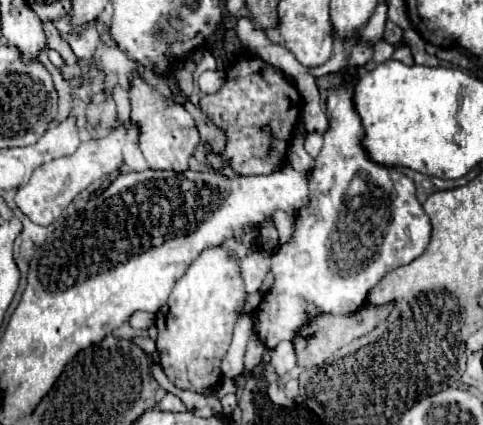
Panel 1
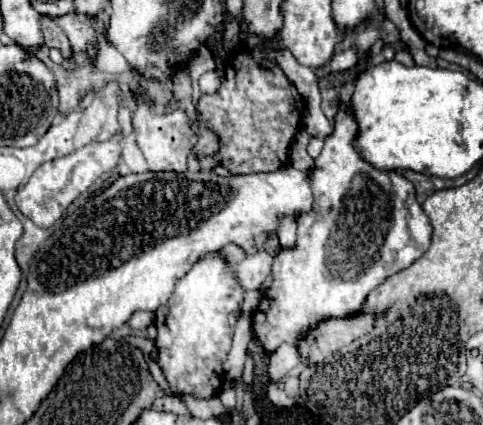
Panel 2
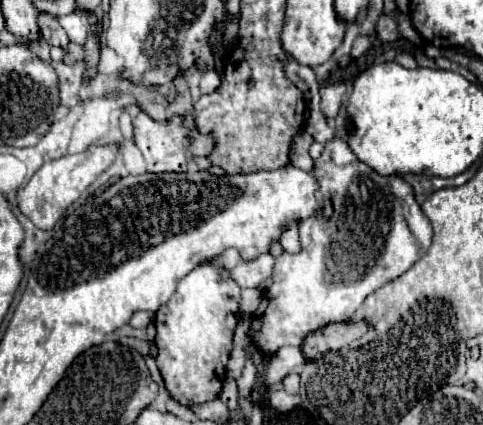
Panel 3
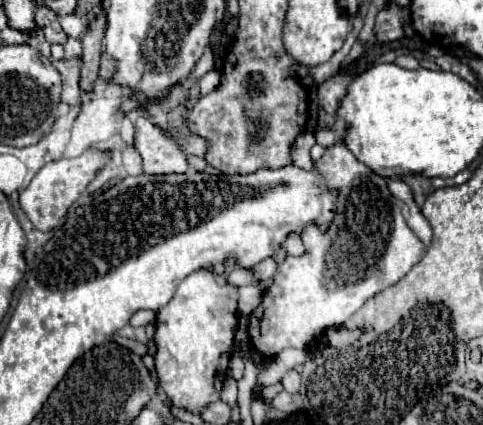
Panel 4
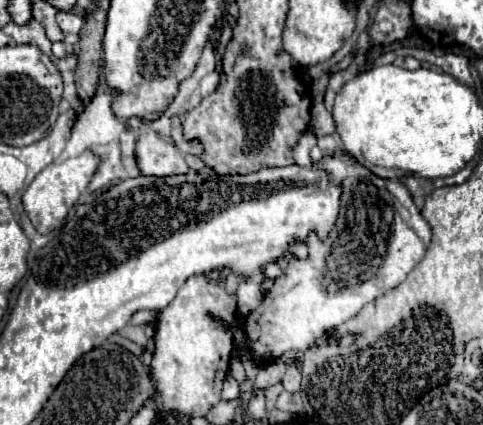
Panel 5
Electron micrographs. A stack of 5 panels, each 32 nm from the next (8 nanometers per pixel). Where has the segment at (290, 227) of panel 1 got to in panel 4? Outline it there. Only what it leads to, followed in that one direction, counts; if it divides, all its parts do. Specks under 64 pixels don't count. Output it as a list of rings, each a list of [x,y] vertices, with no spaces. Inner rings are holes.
[[[292,233],[283,243],[283,248],[289,255],[300,256],[304,254],[305,248],[298,234]]]

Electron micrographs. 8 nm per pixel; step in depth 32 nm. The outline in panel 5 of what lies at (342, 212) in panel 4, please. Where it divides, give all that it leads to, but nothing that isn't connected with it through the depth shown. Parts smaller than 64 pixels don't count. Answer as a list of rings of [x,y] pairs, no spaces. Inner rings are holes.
[[[336,150],[318,164],[332,184],[342,186],[338,220],[326,240],[310,232],[304,240],[308,258],[288,260],[288,268],[268,290],[264,304],[248,316],[246,344],[262,364],[288,350],[308,350],[318,336],[350,320],[360,308],[400,284],[422,260],[432,230],[402,182],[372,174],[350,154]]]

